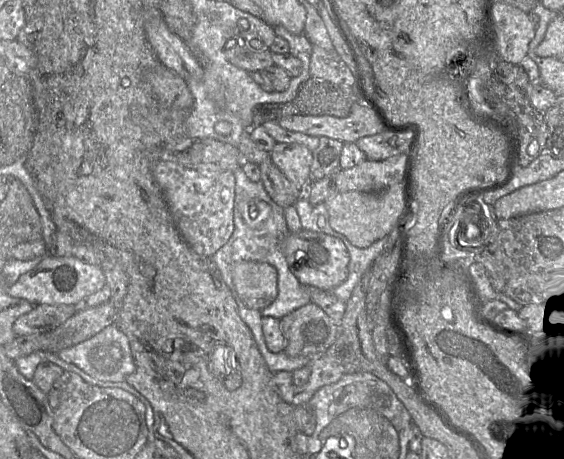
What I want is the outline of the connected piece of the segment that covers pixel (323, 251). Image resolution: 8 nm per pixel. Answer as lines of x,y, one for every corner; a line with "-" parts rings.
302,229
297,233
289,233
281,244
281,250
290,270
305,287
332,291
347,278
350,257
344,242
337,237

